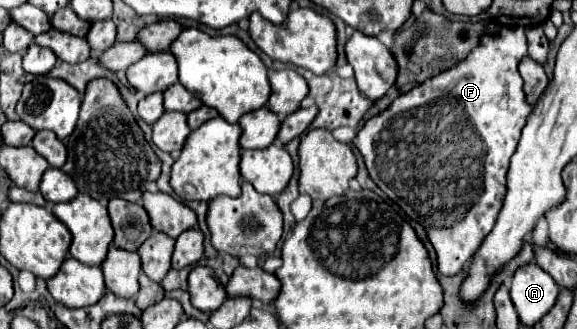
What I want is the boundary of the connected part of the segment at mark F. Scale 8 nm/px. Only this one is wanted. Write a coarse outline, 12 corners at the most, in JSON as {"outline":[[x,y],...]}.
{"outline":[[523,29],[353,139],[443,275],[503,207],[531,113]]}

